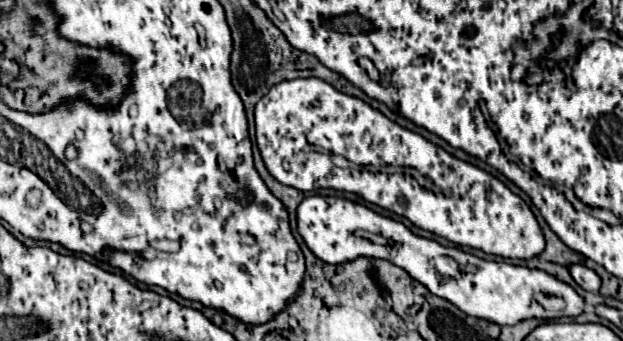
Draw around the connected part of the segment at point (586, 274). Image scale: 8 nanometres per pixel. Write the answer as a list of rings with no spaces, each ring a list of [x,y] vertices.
[[[572,264],[572,266],[570,266],[570,274],[572,274],[572,278],[576,280],[576,284],[582,286],[584,290],[598,292],[598,288],[600,288],[600,278],[598,278],[598,274],[596,274],[594,270],[590,270],[590,268],[582,266],[582,264]]]

